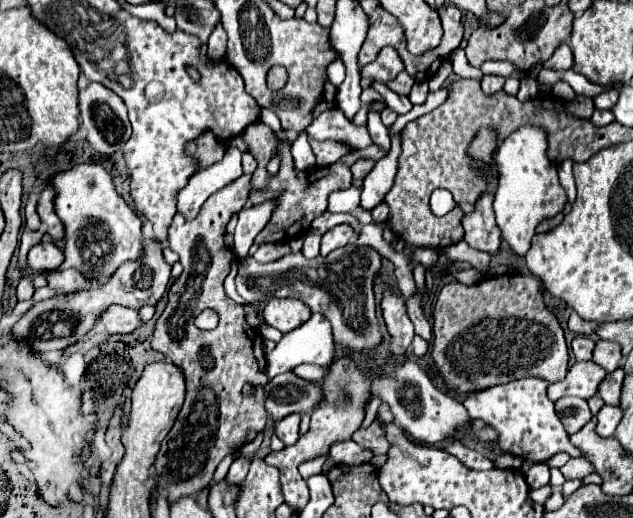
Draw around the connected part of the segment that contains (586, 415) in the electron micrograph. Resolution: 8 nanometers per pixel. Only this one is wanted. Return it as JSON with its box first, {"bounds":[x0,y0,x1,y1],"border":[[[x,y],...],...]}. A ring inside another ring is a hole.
{"bounds":[555,397,593,435],"border":[[[563,397],[555,401],[555,411],[569,435],[579,431],[593,417],[587,407],[587,401],[579,397]]]}

